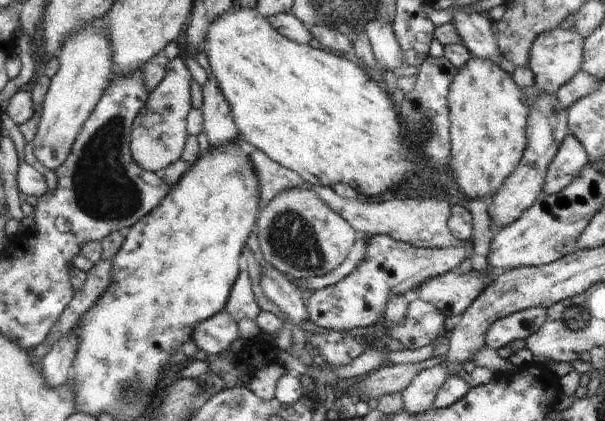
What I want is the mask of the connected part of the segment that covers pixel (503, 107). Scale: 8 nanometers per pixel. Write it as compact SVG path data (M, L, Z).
M474 56L453 78L448 99L452 120L451 166L456 183L464 195L483 198L489 205L516 171L528 146L531 108L527 96L512 74L499 64Z

